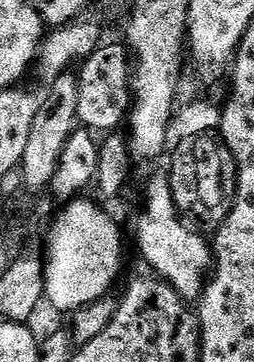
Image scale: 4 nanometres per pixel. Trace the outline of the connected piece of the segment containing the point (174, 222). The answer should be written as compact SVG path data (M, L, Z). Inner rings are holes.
M154 176L146 188L146 201L138 216L138 248L146 259L153 275L174 287L187 302L194 302L202 295L208 273L212 268L212 248L206 240L180 215L173 194L169 190L170 177ZM158 187L162 187L162 200L158 200Z

